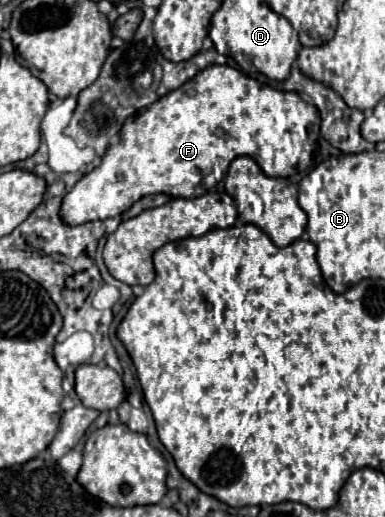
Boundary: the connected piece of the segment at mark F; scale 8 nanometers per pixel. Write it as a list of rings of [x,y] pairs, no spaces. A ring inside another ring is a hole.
[[[210,65],[206,69],[202,69],[198,75],[194,75],[194,79],[186,81],[182,87],[170,91],[168,95],[164,95],[162,99],[158,99],[156,103],[152,103],[150,107],[134,113],[132,117],[126,119],[122,131],[120,131],[120,143],[118,145],[112,145],[108,147],[102,163],[98,167],[92,169],[92,173],[86,173],[74,187],[72,191],[66,193],[64,197],[64,203],[62,203],[62,209],[60,209],[60,215],[62,219],[68,223],[68,225],[82,225],[82,223],[88,223],[88,221],[104,221],[108,217],[120,217],[122,213],[126,213],[138,199],[142,199],[144,195],[156,195],[156,193],[166,193],[166,195],[172,195],[172,197],[184,197],[184,199],[192,199],[192,197],[200,197],[204,195],[208,189],[212,189],[216,183],[220,183],[228,171],[228,165],[232,163],[234,157],[240,157],[240,155],[250,155],[252,159],[258,161],[260,169],[268,175],[268,177],[282,177],[287,178],[290,175],[294,175],[298,171],[303,172],[307,170],[313,163],[315,153],[318,149],[318,109],[312,105],[312,103],[306,103],[298,93],[294,91],[278,91],[278,89],[272,89],[270,85],[262,85],[260,81],[244,75],[242,71],[230,67],[230,65]],[[306,157],[306,168],[298,168],[300,158]]]

